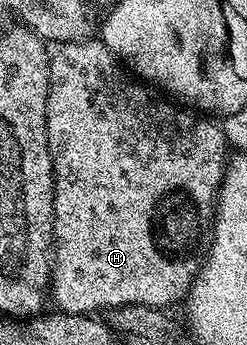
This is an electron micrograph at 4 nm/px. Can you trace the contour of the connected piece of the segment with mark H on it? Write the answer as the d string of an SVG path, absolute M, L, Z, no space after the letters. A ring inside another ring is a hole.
M91 38L85 39L83 43L66 43L57 51L60 52L57 55L55 52L51 56L48 65L49 89L48 108L46 109L48 148L52 154L52 174L56 177L54 213L52 214L54 258L50 280L51 302L53 304L56 302L60 306L57 308L65 315L100 313L96 311L102 310L101 312L103 312L105 309L122 305L171 308L171 303L179 304L187 296L188 290L192 288L192 280L196 278L202 266L202 256L206 251L206 240L210 235L216 209L216 197L220 194L224 170L228 168L229 141L224 136L219 122L208 117L197 117L191 110L180 105L173 105L167 98L161 97L159 94L151 95L147 91L149 88L143 82L133 78L102 41Z

